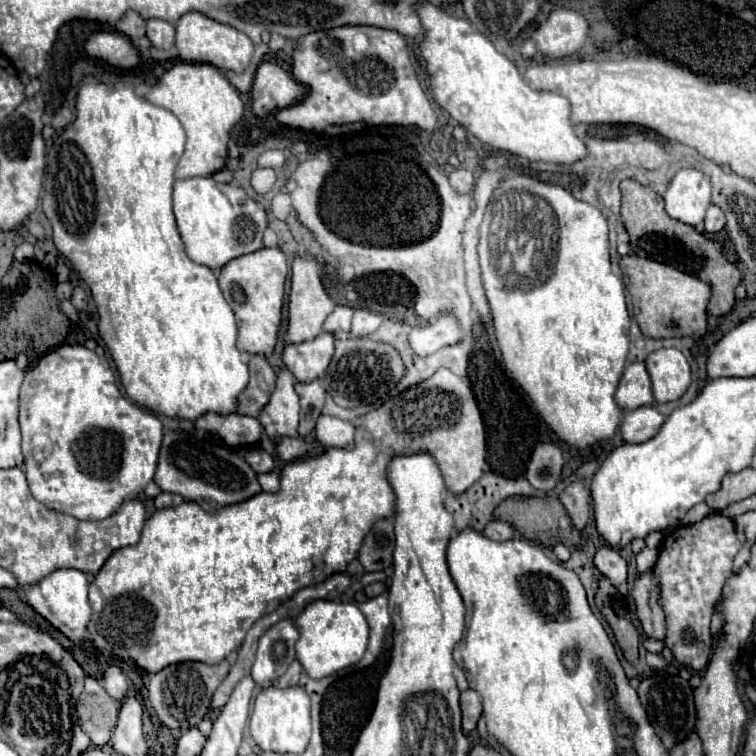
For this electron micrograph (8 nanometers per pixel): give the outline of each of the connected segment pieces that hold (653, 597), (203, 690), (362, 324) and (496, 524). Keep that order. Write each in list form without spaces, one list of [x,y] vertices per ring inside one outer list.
[[[652,568],[644,576],[636,578],[632,596],[636,602],[636,614],[642,622],[642,628],[648,634],[648,638],[664,640],[666,638],[666,618],[664,618],[662,606],[658,602],[656,576],[654,576]]]
[[[222,660],[220,664],[204,664],[204,662],[180,662],[180,664],[172,664],[162,668],[160,672],[152,674],[150,678],[150,686],[148,686],[148,696],[150,702],[158,714],[158,718],[162,720],[162,724],[166,724],[168,728],[180,728],[180,730],[188,730],[198,726],[210,712],[210,702],[212,702],[212,694],[214,690],[220,686],[220,682],[226,678],[230,664],[226,660]]]
[[[354,310],[354,320],[352,320],[352,334],[358,338],[364,338],[372,332],[378,330],[378,326],[382,324],[382,314],[374,314],[368,310]]]
[[[490,520],[486,526],[484,526],[484,530],[482,530],[482,534],[486,534],[490,540],[512,540],[512,538],[516,538],[516,536],[520,536],[508,522],[500,522],[500,520]]]

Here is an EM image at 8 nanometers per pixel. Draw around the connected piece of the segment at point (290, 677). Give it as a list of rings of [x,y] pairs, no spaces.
[[[294,660],[290,664],[290,668],[278,678],[278,688],[290,688],[290,686],[296,686],[298,684],[298,678],[300,678],[300,672],[302,672],[302,666],[298,660]]]

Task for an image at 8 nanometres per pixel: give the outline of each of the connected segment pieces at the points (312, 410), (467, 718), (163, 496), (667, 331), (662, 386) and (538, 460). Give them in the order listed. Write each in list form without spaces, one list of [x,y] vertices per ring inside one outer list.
[[[318,380],[314,382],[308,382],[308,384],[302,384],[298,382],[294,386],[294,390],[298,390],[298,396],[300,396],[300,424],[298,424],[298,436],[308,436],[314,426],[316,426],[316,420],[318,416],[322,414],[322,406],[324,406],[324,388],[320,386]]]
[[[464,690],[460,694],[460,706],[462,706],[462,728],[464,732],[470,732],[476,728],[476,722],[482,714],[482,698],[476,690]]]
[[[160,492],[160,494],[154,498],[156,508],[170,508],[170,506],[178,506],[178,504],[182,504],[182,502],[184,502],[182,496],[170,494],[170,492]]]
[[[636,254],[622,256],[618,260],[618,268],[628,292],[632,294],[634,318],[646,338],[700,338],[706,334],[706,304],[710,300],[710,286],[706,282]]]
[[[660,348],[646,358],[652,392],[658,404],[678,400],[690,386],[690,364],[676,348]]]
[[[552,442],[538,444],[532,452],[526,478],[534,488],[538,488],[542,492],[550,492],[550,490],[554,490],[554,486],[560,480],[562,464],[564,464],[564,458],[556,444],[552,444]]]

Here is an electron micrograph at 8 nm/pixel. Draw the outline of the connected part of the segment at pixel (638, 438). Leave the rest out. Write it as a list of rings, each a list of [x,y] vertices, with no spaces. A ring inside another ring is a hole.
[[[640,406],[636,410],[626,412],[620,432],[624,442],[638,444],[650,440],[660,430],[662,422],[664,422],[664,414],[656,406]]]

